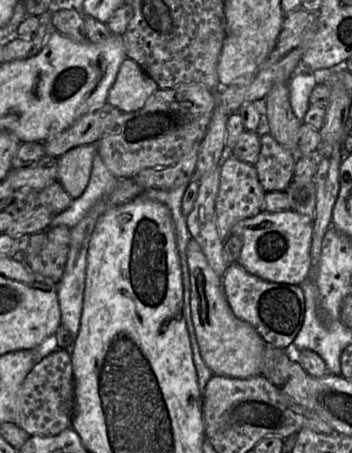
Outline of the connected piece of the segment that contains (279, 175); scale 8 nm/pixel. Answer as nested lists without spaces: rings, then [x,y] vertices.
[[[270,133],[260,137],[261,150],[254,165],[266,192],[285,191],[294,175],[295,155],[279,144]]]

